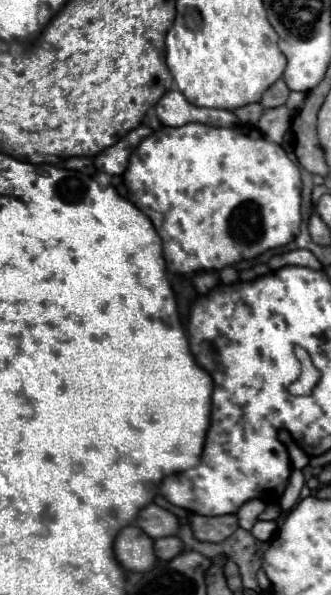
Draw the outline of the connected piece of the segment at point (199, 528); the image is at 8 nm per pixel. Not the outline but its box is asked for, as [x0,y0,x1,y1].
[189,514,239,542]

